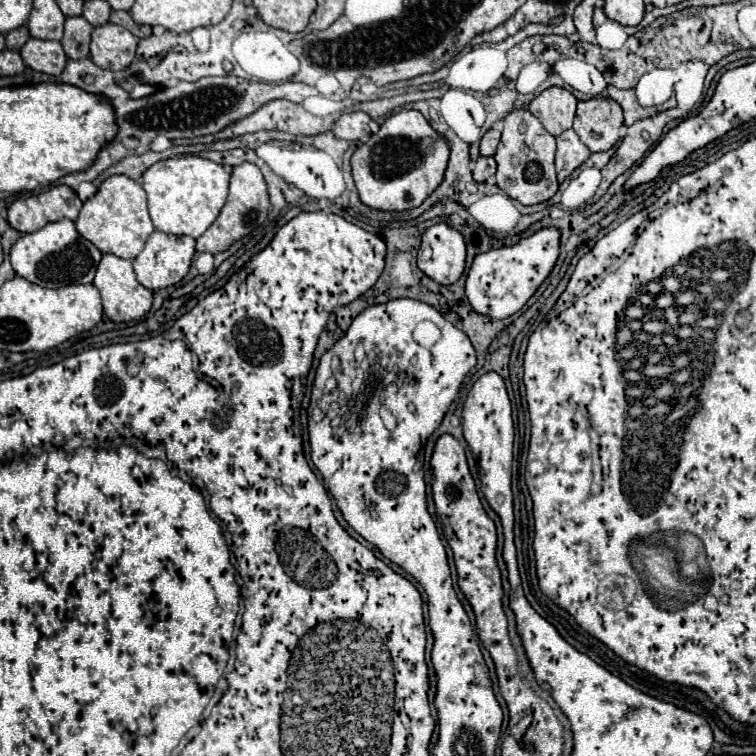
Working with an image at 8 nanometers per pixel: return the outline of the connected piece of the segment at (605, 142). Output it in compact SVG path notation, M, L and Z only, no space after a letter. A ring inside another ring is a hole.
M596 97L578 103L572 129L590 151L608 151L614 143L618 143L622 125L622 107L610 97Z

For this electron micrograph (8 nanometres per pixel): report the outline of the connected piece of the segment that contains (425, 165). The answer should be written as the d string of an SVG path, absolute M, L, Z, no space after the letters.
M402 109L386 117L380 131L352 155L352 176L364 205L378 211L408 211L424 203L444 179L448 143L418 109Z

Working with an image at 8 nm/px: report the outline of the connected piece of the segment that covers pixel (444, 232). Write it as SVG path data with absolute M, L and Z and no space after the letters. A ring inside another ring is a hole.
M436 223L422 235L418 269L440 285L452 285L464 273L466 244L460 231L448 223ZM430 247L430 259L424 259L424 249ZM448 267L448 271L444 271Z

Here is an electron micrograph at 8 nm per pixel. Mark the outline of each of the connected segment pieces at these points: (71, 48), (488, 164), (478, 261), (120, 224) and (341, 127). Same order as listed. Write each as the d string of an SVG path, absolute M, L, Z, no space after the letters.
M68 17L62 37L64 53L70 59L86 59L90 55L90 33L92 25L84 17Z
M480 157L476 161L476 167L474 167L474 181L476 183L484 183L486 179L490 179L494 175L496 175L496 161L494 161L494 157Z
M544 227L510 247L490 249L476 255L466 279L466 297L470 305L476 313L488 315L492 319L506 319L518 313L534 295L534 291L544 283L544 279L552 273L558 255L560 231L556 227Z
M126 175L108 177L100 185L96 195L92 195L80 209L80 215L76 219L76 229L102 253L112 253L122 259L134 259L144 249L146 239L154 231L146 207L146 191L138 181L128 179Z
M362 111L356 113L346 113L342 117L338 117L332 125L332 133L338 139L346 139L346 141L358 141L360 137L364 137L368 133L368 121L370 117Z

